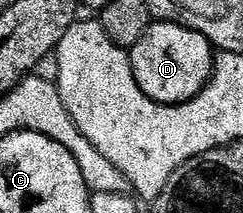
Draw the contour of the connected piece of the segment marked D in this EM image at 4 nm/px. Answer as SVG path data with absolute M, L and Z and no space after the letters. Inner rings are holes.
M152 21L145 36L141 36L141 40L130 47L129 53L133 76L141 92L163 106L180 106L183 102L193 100L211 78L213 47L210 40L201 36L201 32L193 32L175 22Z

